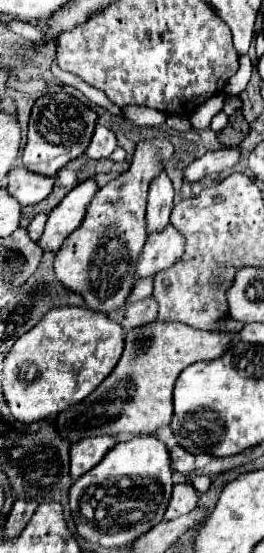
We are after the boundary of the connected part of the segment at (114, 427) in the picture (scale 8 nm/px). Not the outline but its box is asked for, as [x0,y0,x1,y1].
[58,320,238,442]

